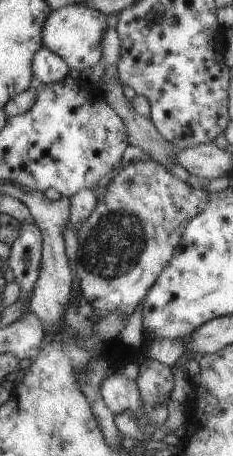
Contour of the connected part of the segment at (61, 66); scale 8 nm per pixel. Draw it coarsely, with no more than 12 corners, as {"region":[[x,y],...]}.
{"region":[[42,46],[32,58],[34,83],[67,78],[68,64]]}

